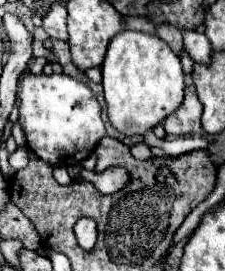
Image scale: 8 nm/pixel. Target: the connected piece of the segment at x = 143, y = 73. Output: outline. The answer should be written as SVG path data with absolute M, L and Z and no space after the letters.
M123 30L107 46L103 70L103 92L111 124L127 136L145 134L183 102L185 74L179 56L169 44L153 34Z

